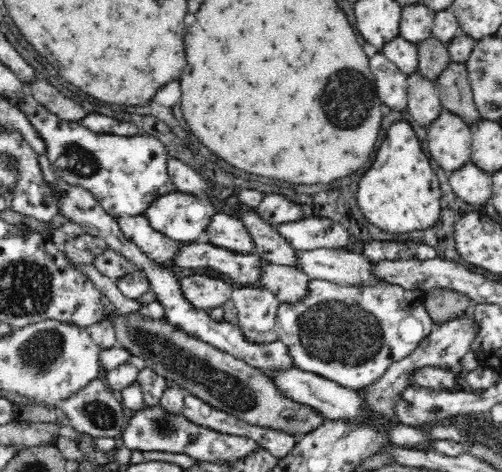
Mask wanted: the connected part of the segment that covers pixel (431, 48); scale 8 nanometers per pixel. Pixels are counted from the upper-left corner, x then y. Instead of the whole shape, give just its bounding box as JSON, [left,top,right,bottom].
[416,37,451,83]

